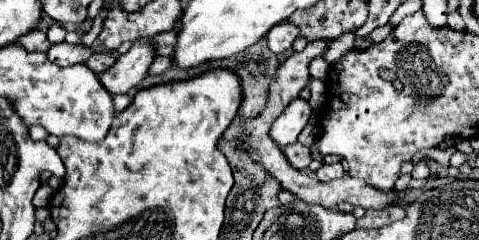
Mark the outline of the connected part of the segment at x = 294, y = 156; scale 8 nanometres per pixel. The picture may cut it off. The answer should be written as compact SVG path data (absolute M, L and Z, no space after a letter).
M293 143L293 145L285 147L283 153L285 153L287 161L289 161L295 169L299 169L299 171L307 169L309 163L311 163L311 151L309 151L305 145L301 145L301 143Z

